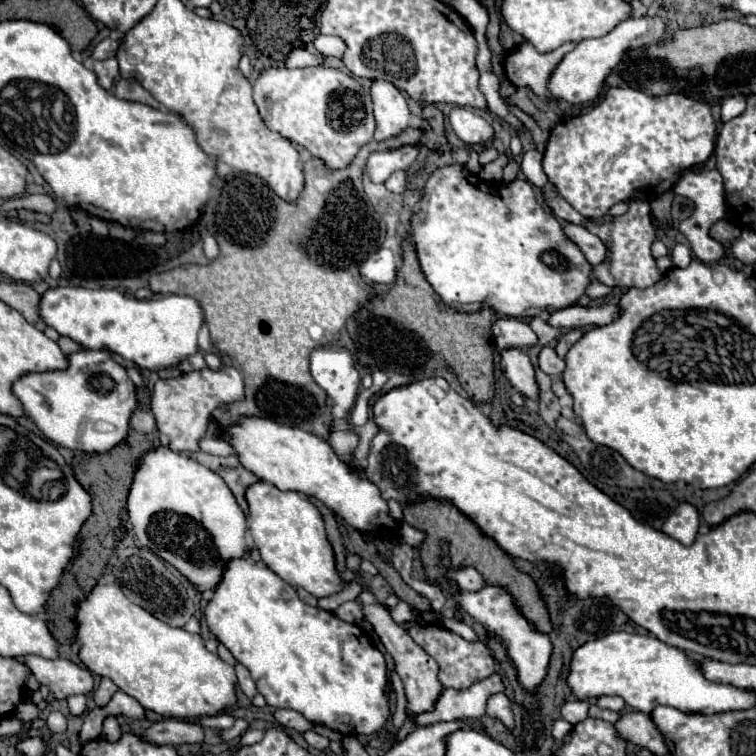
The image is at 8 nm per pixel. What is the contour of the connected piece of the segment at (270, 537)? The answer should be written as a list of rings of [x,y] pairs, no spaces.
[[[256,481],[246,489],[248,501],[248,531],[254,547],[260,551],[262,561],[280,575],[288,585],[302,587],[314,597],[328,597],[344,587],[336,573],[332,545],[324,533],[324,521],[320,511],[296,491],[280,491],[272,483]]]

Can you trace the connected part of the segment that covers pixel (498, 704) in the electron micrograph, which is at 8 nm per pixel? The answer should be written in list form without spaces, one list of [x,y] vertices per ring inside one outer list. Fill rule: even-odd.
[[[494,693],[494,697],[490,697],[490,701],[486,703],[486,713],[490,717],[500,719],[508,729],[512,729],[514,719],[512,719],[512,709],[510,709],[510,699],[504,693]]]

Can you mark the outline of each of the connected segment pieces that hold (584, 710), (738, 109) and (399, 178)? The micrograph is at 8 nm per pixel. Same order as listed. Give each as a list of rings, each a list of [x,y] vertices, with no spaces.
[[[570,701],[570,703],[564,703],[562,705],[562,717],[568,723],[576,725],[578,721],[588,719],[588,707],[590,707],[588,701]]]
[[[730,95],[730,97],[726,97],[724,101],[722,101],[722,121],[728,121],[728,119],[732,119],[732,117],[736,117],[736,115],[740,115],[742,111],[744,111],[744,107],[746,107],[746,103],[744,103],[744,97],[742,95]]]
[[[394,171],[384,185],[386,185],[386,189],[392,191],[392,193],[402,193],[402,191],[404,191],[404,183],[406,183],[404,171]]]

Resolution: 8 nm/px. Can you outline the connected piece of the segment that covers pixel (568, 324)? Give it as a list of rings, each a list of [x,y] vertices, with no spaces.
[[[604,305],[604,307],[566,307],[552,311],[548,317],[548,325],[556,329],[582,329],[582,327],[594,327],[594,325],[606,325],[614,321],[618,315],[616,305]]]

